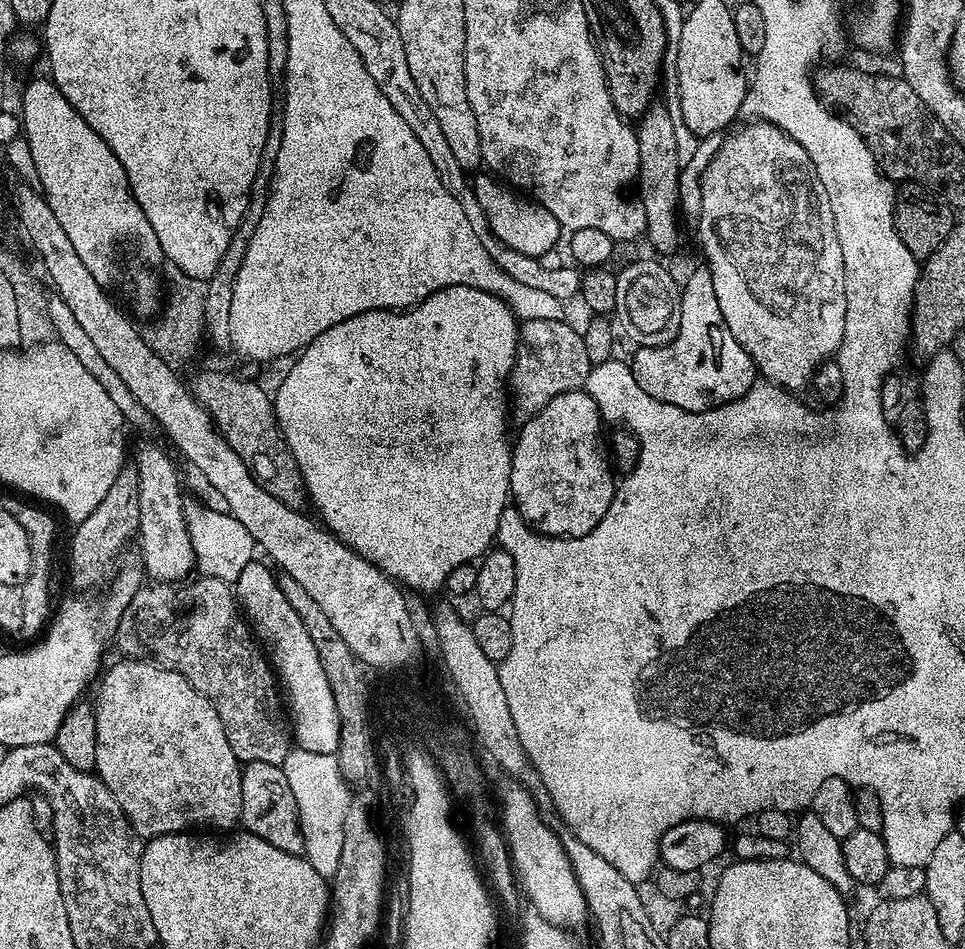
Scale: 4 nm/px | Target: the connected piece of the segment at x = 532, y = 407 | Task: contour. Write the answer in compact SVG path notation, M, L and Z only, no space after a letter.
M532 319L521 323L508 379L510 416L515 423L529 420L550 398L583 389L592 363L586 355L583 333L568 323L554 319Z

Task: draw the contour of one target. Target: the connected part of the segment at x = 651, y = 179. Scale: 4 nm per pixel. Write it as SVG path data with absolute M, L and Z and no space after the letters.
M663 102L648 105L635 125L640 155L638 199L644 208L644 236L656 252L672 252L680 244L680 166L677 159L673 122Z

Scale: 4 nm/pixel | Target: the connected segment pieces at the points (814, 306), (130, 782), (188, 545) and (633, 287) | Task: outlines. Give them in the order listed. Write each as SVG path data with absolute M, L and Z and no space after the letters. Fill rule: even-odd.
M753 119L744 122L737 132L729 131L720 141L720 148L714 158L700 175L700 199L698 201L698 221L700 220L700 244L704 247L706 266L714 278L714 294L718 294L718 310L722 310L722 318L734 334L734 338L750 354L752 365L757 373L767 383L776 384L793 394L799 393L799 388L807 389L814 371L821 362L829 357L840 347L843 340L843 322L846 318L846 298L843 290L843 264L842 251L838 246L838 230L834 230L834 214L830 210L830 202L826 198L826 190L810 162L810 154L794 142L776 124L767 124L764 120Z
M120 658L117 664L109 663L102 679L99 681L100 693L94 699L96 709L96 729L98 730L98 746L96 747L95 775L100 777L102 783L108 787L110 794L122 806L126 818L132 823L132 829L142 838L165 836L171 832L187 832L200 830L203 824L213 824L216 830L232 830L240 824L240 811L242 810L242 786L240 774L242 771L241 761L236 759L234 750L230 750L230 742L226 738L226 730L222 726L222 718L218 718L218 710L201 694L190 686L190 682L172 668L163 667L155 662L149 662L144 658Z
M140 444L136 448L136 461L134 461L134 467L136 473L138 474L138 504L140 505L140 527L138 529L138 540L140 538L140 545L138 545L138 551L140 554L141 561L144 566L145 573L149 577L152 576L156 580L180 580L183 581L185 577L189 575L188 571L193 571L196 555L194 554L194 550L192 549L192 543L190 542L190 534L188 533L188 527L186 526L186 518L184 517L184 501L186 499L185 493L180 493L180 488L182 490L182 476L179 472L176 473L176 466L172 462L171 458L167 456L166 453L163 452L162 449L159 448L156 444Z
M636 260L615 273L615 323L633 340L633 345L658 348L676 335L680 321L681 285L656 260Z

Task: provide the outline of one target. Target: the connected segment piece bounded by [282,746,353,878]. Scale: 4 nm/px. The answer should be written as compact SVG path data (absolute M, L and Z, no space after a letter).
M292 746L282 767L286 782L290 782L290 790L294 790L294 802L298 806L300 829L304 835L304 856L320 876L331 878L338 870L336 856L342 858L340 824L346 826L344 804L348 804L348 796L353 789L344 792L350 784L344 779L337 757L333 754L314 754L314 750Z

